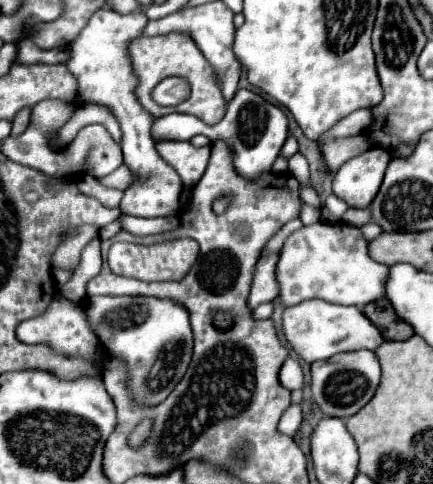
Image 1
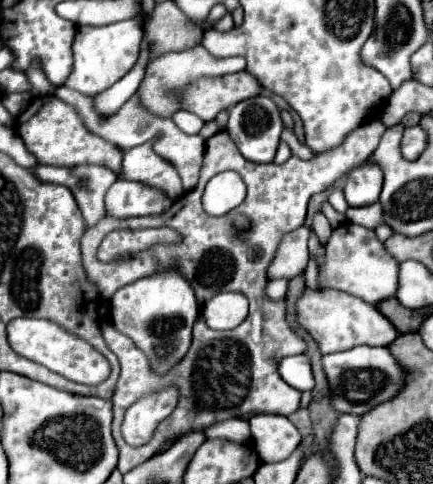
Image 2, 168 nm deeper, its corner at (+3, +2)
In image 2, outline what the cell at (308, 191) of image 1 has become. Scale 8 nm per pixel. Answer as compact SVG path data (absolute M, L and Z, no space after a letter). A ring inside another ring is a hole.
M317 213L315 215L312 229L316 233L321 245L325 246L333 232L333 228L323 213Z

